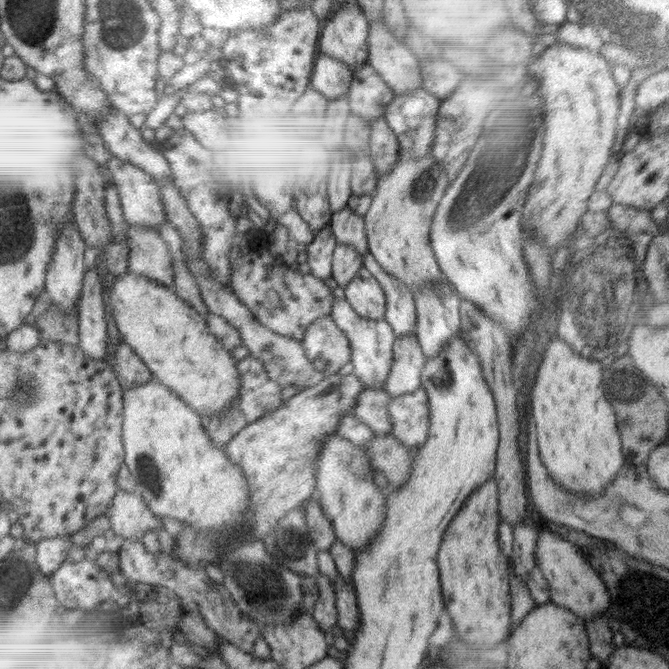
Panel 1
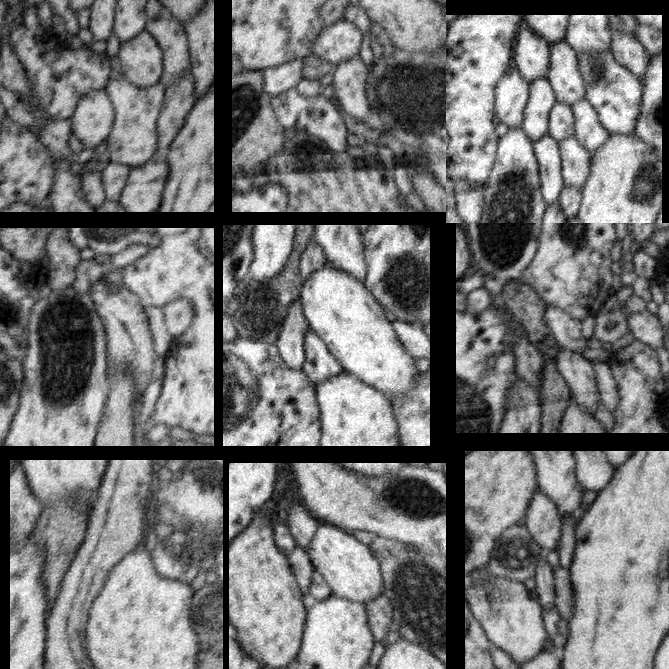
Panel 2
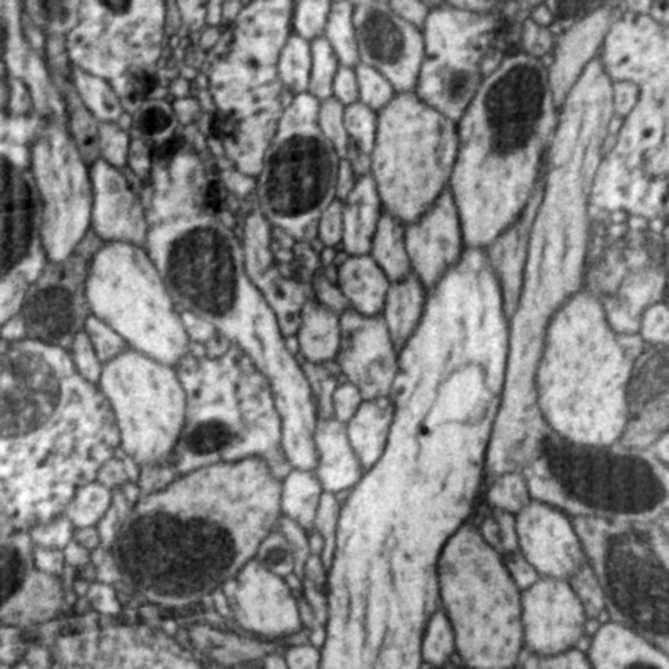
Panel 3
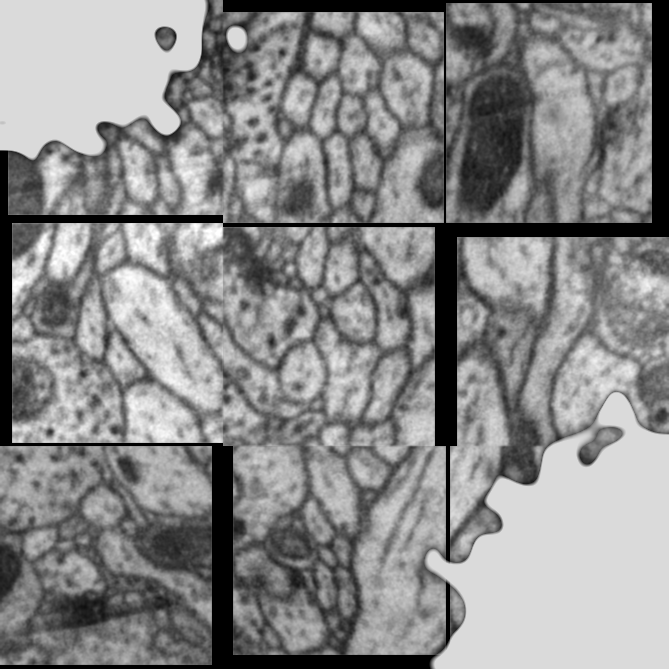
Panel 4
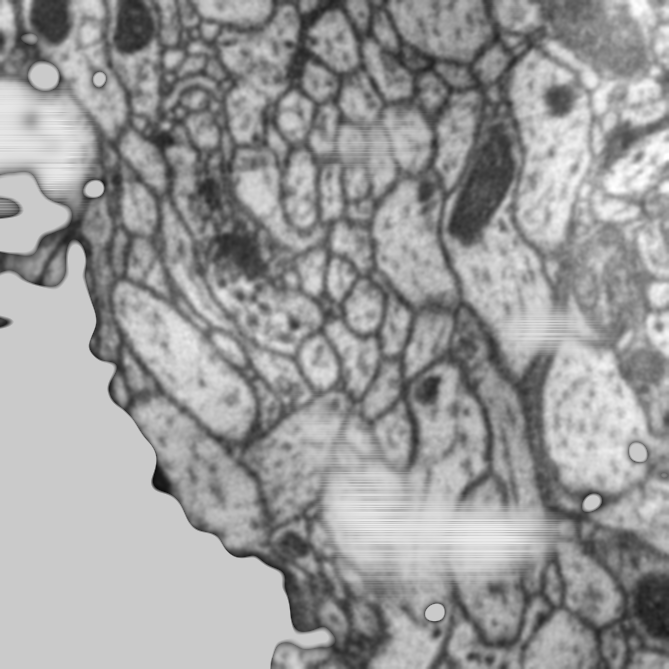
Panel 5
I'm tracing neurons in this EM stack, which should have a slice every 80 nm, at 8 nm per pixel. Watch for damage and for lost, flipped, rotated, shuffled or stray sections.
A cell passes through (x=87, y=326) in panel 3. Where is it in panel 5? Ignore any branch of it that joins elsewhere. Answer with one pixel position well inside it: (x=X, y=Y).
(x=138, y=379)

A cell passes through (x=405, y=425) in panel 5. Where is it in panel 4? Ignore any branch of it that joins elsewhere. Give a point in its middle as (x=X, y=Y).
(x=372, y=445)

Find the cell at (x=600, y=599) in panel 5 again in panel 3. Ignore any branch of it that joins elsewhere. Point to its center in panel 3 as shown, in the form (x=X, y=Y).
(x=545, y=536)

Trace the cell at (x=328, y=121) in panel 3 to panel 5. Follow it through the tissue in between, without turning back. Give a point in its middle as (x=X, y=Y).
(x=332, y=200)

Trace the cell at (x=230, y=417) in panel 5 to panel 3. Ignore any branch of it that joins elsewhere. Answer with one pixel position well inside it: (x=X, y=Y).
(x=123, y=288)

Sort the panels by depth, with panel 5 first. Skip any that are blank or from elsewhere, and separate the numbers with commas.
5, 1, 4, 2, 3

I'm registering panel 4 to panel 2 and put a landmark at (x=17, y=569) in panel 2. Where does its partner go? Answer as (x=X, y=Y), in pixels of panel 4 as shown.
(x=481, y=350)

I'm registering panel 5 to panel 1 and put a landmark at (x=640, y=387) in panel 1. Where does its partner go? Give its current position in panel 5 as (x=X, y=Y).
(x=659, y=365)

